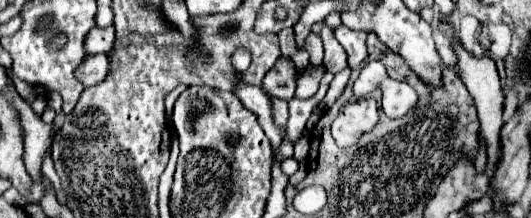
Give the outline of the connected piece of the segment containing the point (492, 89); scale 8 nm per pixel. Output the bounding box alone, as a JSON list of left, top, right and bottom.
[434,18,504,178]

